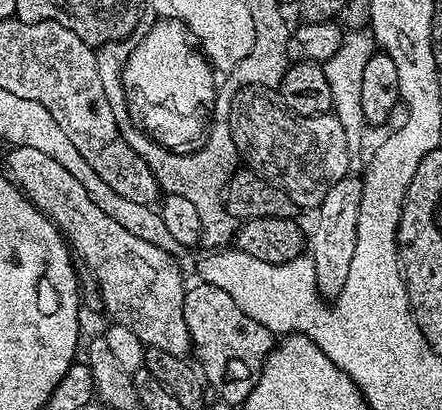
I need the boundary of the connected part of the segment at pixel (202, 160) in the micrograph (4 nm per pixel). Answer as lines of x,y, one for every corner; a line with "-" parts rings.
254,39
250,53
224,77
224,82
223,80
219,82
216,90
219,105
217,105
217,124
214,127
214,135
212,135
210,145
196,157
190,157
190,155
170,157
170,155
162,153
160,149
156,149
154,145
150,145
146,139
140,139
130,129
128,119
126,119
126,89
121,78
117,74
115,77
110,71
102,72
102,87
106,91
106,99
110,99
110,107
114,111
114,119
118,123
120,134
123,135
130,147
134,147
134,151
138,151
138,155
142,155
142,159
146,159
150,168
153,165
160,165
160,176
157,179
164,177
160,187
165,194
178,193
194,203
198,209
198,215
201,216
203,244
212,245
208,247
227,246
235,238
238,228
237,218
225,209
223,198
228,180
232,178
238,168
236,144
230,135
228,126
228,109
232,106
236,92
239,89
244,89
247,85
261,85
262,88
270,90
275,90
279,86
280,80
284,77
290,64
288,48
290,48
290,41
286,39

